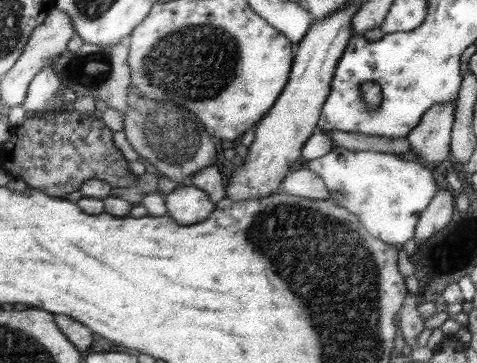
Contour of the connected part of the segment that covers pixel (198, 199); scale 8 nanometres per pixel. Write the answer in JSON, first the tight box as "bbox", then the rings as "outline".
{"bbox":[166,185,214,226],"outline":[[[179,185],[166,195],[167,216],[182,226],[198,225],[206,221],[214,210],[210,197],[198,187]]]}

